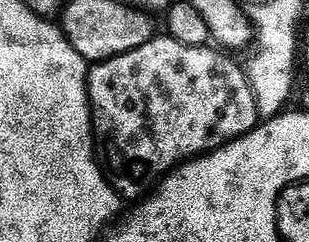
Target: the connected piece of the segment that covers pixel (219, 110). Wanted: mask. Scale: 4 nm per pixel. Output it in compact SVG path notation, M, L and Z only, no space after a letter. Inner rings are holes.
M155 36L149 42L140 44L140 48L129 50L123 54L117 54L115 58L108 58L105 62L100 62L89 67L86 79L86 92L90 96L90 112L93 125L96 127L96 138L100 143L100 154L104 162L104 157L106 157L107 163L105 162L105 165L107 167L110 165L112 169L119 170L120 173L127 174L130 178L155 177L154 179L157 179L179 164L195 156L201 156L209 151L216 150L219 146L225 146L226 143L233 142L234 139L242 137L242 135L247 134L255 126L259 125L260 117L253 89L247 78L247 71L242 66L241 68L238 67L229 58L229 53L220 52L224 54L217 54L216 51L218 50L210 46L189 46L188 44L180 44L180 40L169 36Z

